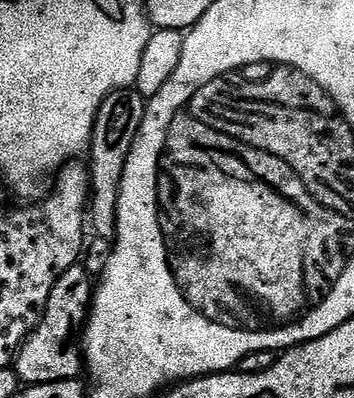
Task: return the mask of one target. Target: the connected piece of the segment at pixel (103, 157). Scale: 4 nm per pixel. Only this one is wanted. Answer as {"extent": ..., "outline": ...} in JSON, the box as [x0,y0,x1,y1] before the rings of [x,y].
{"extent":[90,89,145,238],"outline":[[[119,89],[105,99],[94,123],[90,146],[90,229],[100,237],[115,238],[118,195],[122,187],[122,171],[128,162],[130,147],[142,127],[145,98],[132,89]]]}

